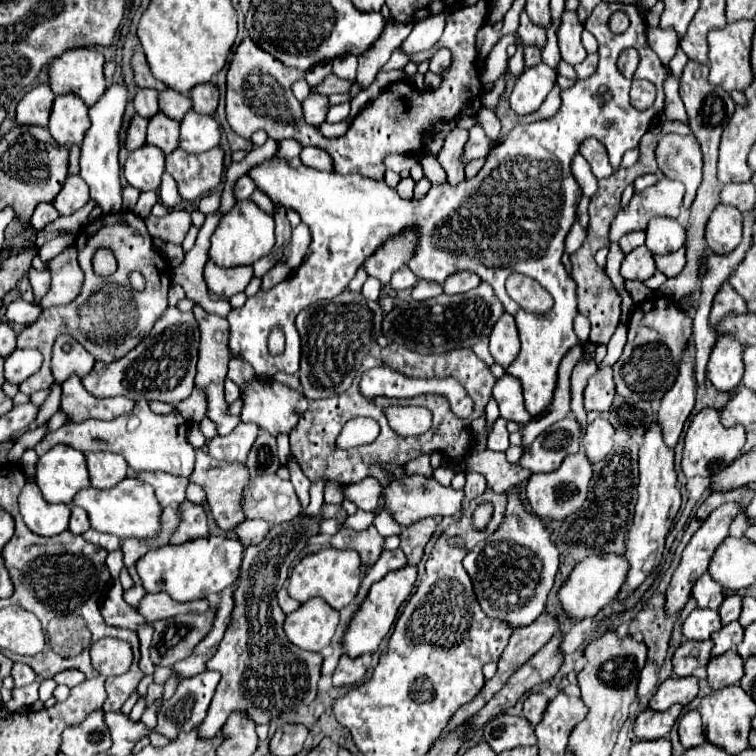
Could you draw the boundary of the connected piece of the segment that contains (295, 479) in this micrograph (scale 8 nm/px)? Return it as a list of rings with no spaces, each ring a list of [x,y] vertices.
[[[290,457],[290,461],[288,461],[288,469],[290,469],[290,481],[292,481],[294,489],[296,489],[296,495],[298,495],[298,499],[300,499],[300,505],[302,505],[302,509],[306,509],[306,507],[308,507],[310,479],[302,473],[302,469],[300,469],[300,465],[296,463],[294,457]]]

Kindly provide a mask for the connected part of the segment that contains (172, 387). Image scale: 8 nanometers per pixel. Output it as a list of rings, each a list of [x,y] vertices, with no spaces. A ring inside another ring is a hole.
[[[170,307],[166,315],[158,319],[146,341],[142,341],[124,359],[118,359],[110,365],[96,363],[94,369],[82,377],[82,385],[94,397],[122,395],[132,401],[146,399],[176,405],[192,393],[198,361],[198,343],[200,343],[200,331],[194,315]]]

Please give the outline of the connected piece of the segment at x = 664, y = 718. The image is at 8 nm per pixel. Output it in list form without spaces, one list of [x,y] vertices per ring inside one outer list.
[[[674,705],[664,713],[646,709],[646,711],[638,713],[638,717],[634,721],[634,735],[642,741],[668,737],[670,729],[676,723],[676,719],[680,717],[680,713],[682,713],[682,705]]]

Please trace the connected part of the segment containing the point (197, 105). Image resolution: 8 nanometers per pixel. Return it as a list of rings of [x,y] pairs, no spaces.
[[[202,83],[190,91],[190,97],[194,101],[194,111],[202,115],[214,115],[218,107],[218,87],[214,83]]]

